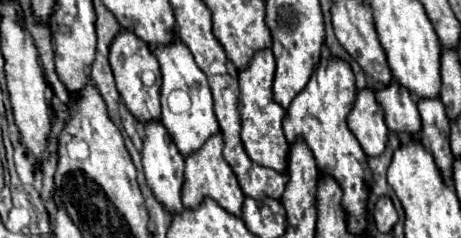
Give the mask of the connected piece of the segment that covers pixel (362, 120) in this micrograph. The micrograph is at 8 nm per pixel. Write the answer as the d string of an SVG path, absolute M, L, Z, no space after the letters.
M366 87L356 93L356 101L346 121L366 155L382 155L388 139L388 127L384 123L384 111L376 99L374 89Z

